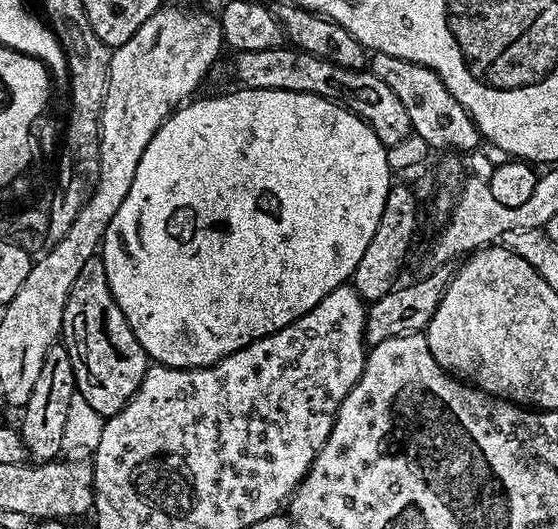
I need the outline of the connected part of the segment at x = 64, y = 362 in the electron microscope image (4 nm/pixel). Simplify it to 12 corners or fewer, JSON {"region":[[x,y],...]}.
{"region":[[51,345],[21,409],[36,462],[63,453],[76,392],[67,346]]}

